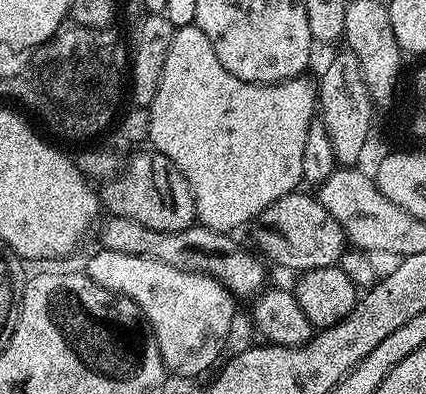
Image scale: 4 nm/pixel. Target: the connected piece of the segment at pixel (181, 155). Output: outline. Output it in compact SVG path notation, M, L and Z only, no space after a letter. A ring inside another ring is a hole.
M193 24L187 26L179 25L172 36L172 44L168 48L168 56L164 60L164 72L160 76L160 88L156 92L154 101L150 103L148 109L150 112L150 137L149 145L158 153L163 154L188 180L188 188L194 197L194 212L197 221L210 230L218 230L221 234L230 234L238 230L242 225L253 223L259 214L268 208L280 196L288 196L295 193L303 185L303 176L301 169L303 167L303 149L304 140L308 137L308 130L311 122L316 118L316 107L318 105L318 87L313 81L309 82L309 77L299 76L296 78L286 78L283 82L241 82L220 60L216 60L216 52L212 44L208 44L208 36L200 32L200 28Z

